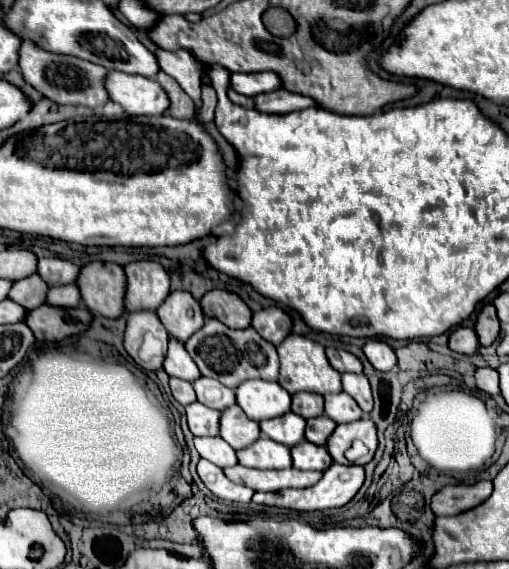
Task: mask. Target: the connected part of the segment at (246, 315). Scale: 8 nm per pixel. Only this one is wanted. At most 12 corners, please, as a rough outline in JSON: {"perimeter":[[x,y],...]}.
{"perimeter":[[210,290],[204,314],[230,328],[252,324],[250,306],[230,290]]}

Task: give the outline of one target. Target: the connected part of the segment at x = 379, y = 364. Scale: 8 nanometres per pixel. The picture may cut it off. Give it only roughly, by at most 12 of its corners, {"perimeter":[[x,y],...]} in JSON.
{"perimeter":[[368,340],[364,354],[376,370],[396,368],[396,352],[384,340]]}

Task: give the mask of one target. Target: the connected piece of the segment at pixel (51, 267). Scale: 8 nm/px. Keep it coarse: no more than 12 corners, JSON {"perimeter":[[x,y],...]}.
{"perimeter":[[42,258],[38,274],[48,286],[72,284],[78,264],[62,258]]}

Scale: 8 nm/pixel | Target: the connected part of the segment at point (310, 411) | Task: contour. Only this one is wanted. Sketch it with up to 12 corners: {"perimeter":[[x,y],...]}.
{"perimeter":[[300,392],[292,396],[292,412],[302,418],[324,414],[320,394]]}

